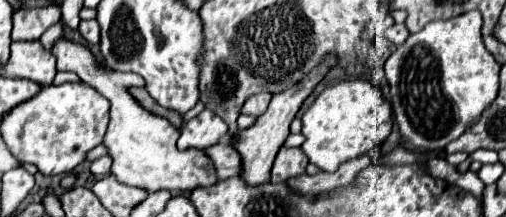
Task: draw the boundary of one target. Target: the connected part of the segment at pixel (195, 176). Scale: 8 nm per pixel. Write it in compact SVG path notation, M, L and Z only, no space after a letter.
M60 37L54 43L52 53L58 59L58 71L78 73L84 83L98 89L98 93L102 93L110 101L110 123L104 137L104 147L112 157L112 173L120 183L144 187L148 191L168 189L180 193L188 193L198 185L214 185L216 173L210 157L206 157L206 153L200 149L180 151L176 147L178 129L172 127L164 117L146 111L130 95L130 87L136 87L136 83L144 83L142 77L138 77L136 73L112 73L102 61L92 55L86 45L68 41L66 37Z

